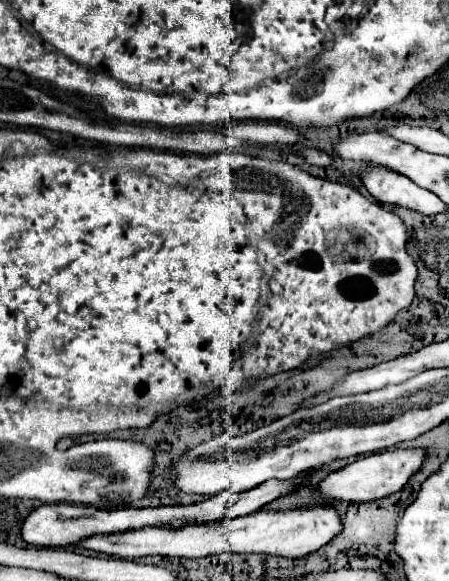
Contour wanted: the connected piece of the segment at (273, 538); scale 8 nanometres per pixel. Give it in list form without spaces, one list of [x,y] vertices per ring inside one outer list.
[[[311,504],[305,508],[295,508],[287,512],[253,512],[249,516],[241,516],[235,520],[221,520],[215,524],[191,524],[185,528],[141,528],[131,532],[117,534],[97,534],[81,542],[83,548],[113,554],[119,558],[139,558],[139,556],[177,556],[177,558],[203,558],[209,554],[221,552],[239,552],[239,554],[269,554],[269,556],[285,556],[285,558],[303,558],[311,552],[317,552],[331,538],[341,532],[343,524],[339,514],[331,504]]]

